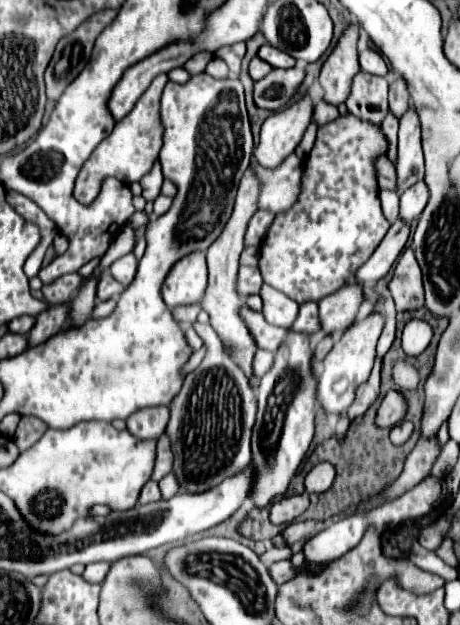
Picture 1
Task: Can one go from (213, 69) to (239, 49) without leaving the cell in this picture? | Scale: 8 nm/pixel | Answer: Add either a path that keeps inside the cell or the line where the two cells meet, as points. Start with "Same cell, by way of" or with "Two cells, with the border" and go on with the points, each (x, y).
Two cells, with the border (215, 54), (226, 61), (226, 64), (229, 68), (229, 77)

